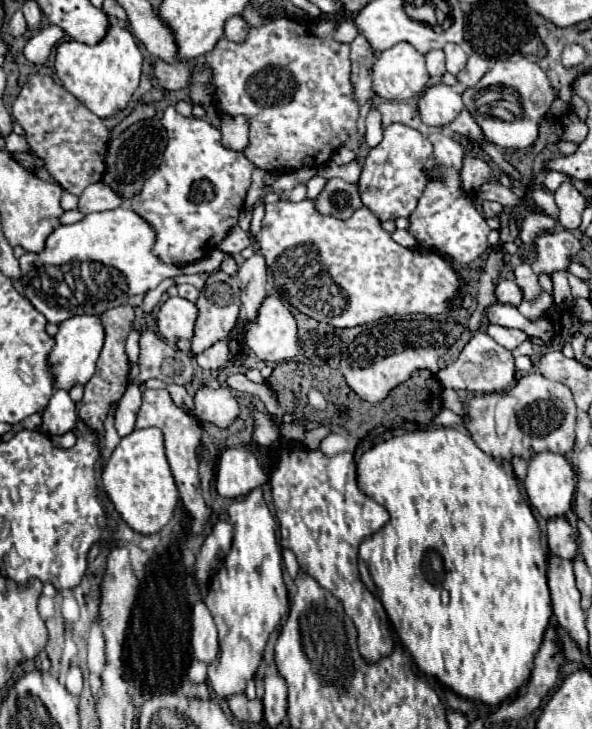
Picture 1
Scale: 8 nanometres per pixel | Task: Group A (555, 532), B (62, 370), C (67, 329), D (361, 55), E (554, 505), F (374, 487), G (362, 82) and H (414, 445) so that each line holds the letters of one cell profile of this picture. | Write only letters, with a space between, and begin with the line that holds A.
A
B C
D G
E
F H

